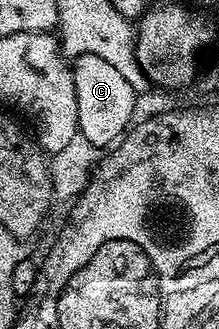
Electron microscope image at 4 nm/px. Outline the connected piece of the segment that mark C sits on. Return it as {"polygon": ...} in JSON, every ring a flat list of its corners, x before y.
{"polygon":[[82,54,71,61,74,90,78,94,79,135,86,137,91,144,103,146,119,141,129,131,136,112,137,92,118,71,95,54]]}

